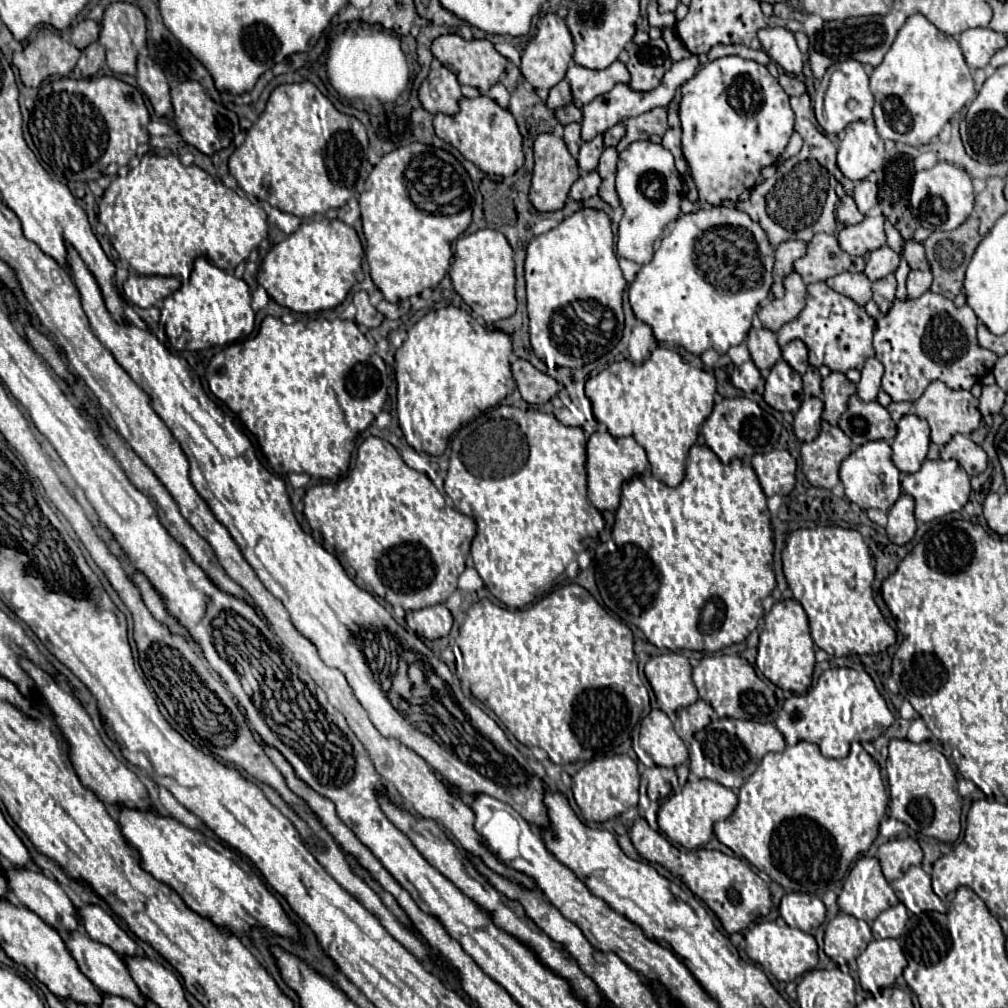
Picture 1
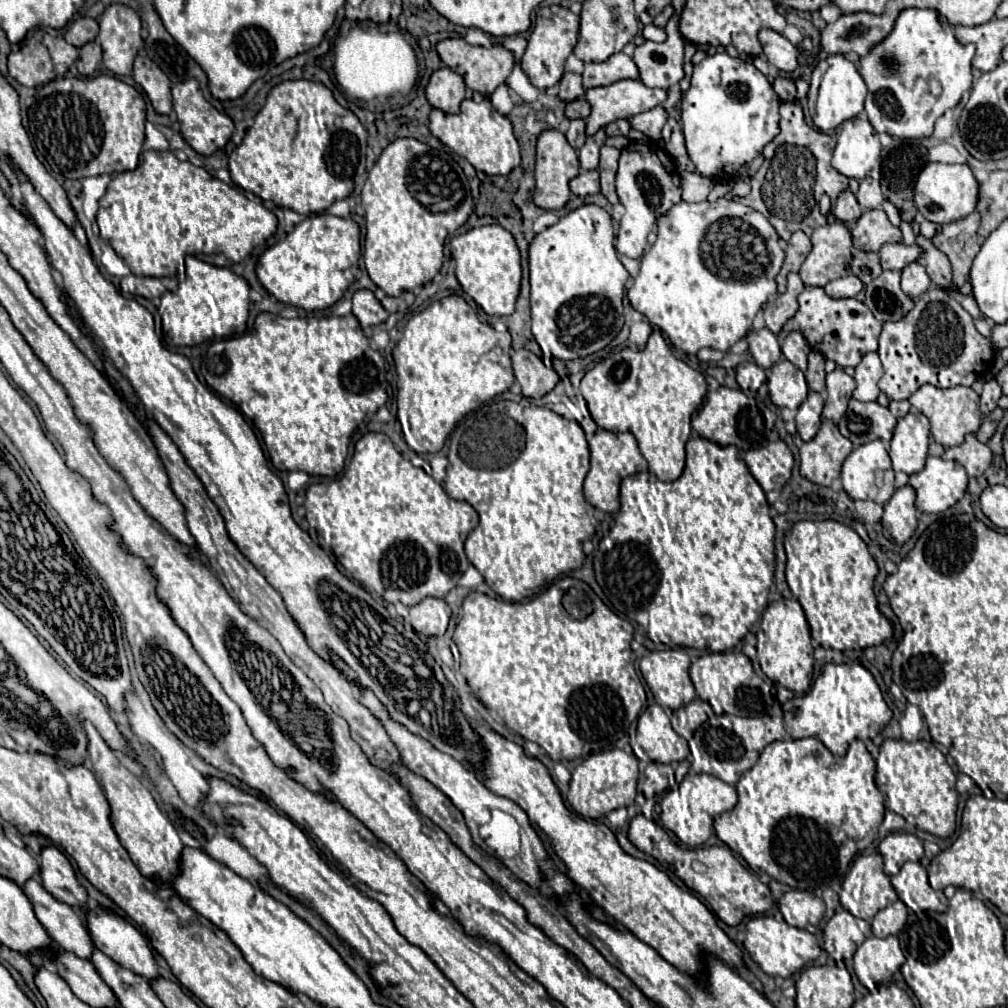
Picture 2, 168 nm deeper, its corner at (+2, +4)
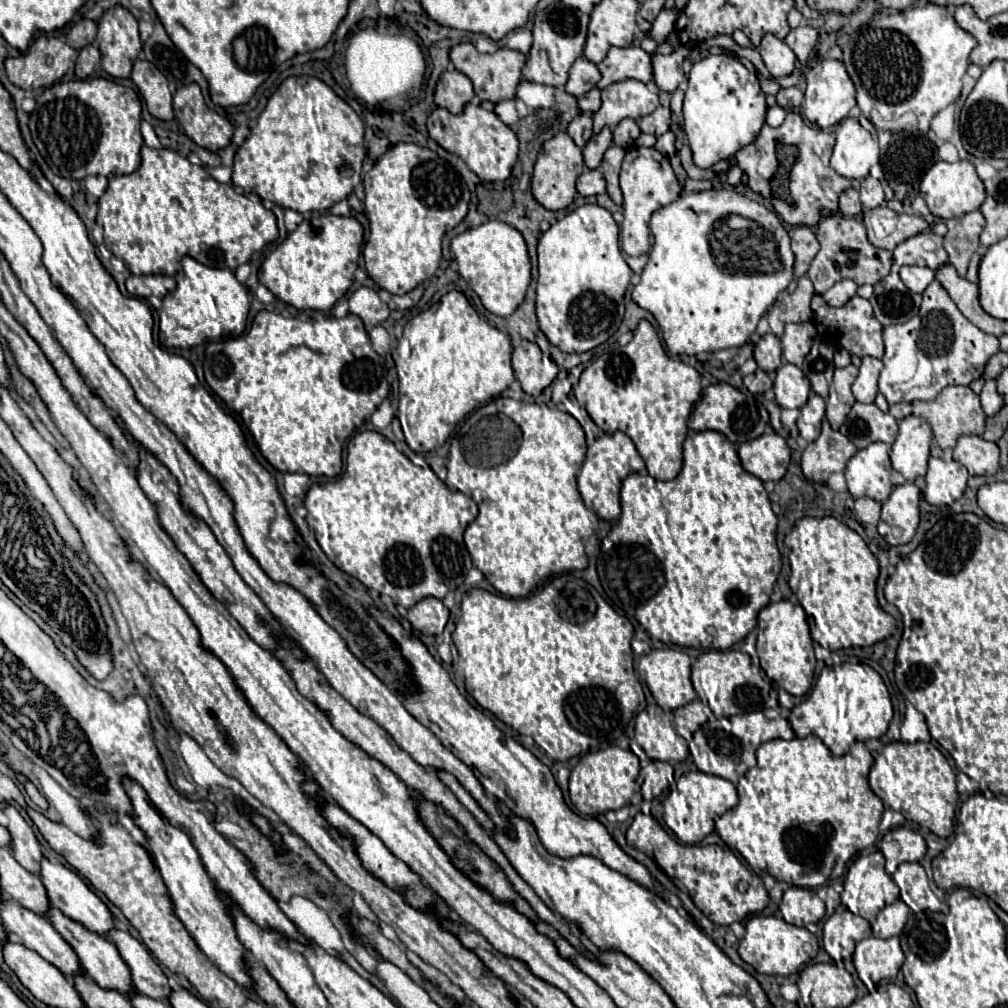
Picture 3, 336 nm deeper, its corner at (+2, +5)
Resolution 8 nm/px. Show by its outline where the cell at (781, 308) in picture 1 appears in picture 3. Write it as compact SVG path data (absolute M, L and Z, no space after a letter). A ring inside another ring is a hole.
M807 276L799 278L795 292L785 294L781 302L775 302L771 310L767 312L767 320L771 326L771 332L781 338L783 336L783 326L789 322L809 322L811 320L811 296L815 294L813 284L809 282Z

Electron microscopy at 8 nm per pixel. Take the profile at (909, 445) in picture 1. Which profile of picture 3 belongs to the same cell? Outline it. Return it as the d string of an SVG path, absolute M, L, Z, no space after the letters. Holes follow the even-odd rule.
M907 416L899 422L899 434L891 446L891 464L907 480L915 480L927 472L929 446L933 432L921 416Z

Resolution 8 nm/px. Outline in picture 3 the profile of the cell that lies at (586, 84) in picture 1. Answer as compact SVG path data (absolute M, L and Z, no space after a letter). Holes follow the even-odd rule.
M635 46L629 48L611 48L603 62L597 64L601 72L601 80L597 82L597 88L605 88L619 80L639 80L639 82L651 82L651 56Z

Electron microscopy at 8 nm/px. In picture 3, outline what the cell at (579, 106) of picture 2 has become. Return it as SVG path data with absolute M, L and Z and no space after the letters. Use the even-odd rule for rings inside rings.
M593 88L593 90L589 90L587 94L583 94L583 96L579 98L579 110L581 110L581 112L589 112L589 114L593 114L593 112L599 110L599 106L601 106L599 88Z

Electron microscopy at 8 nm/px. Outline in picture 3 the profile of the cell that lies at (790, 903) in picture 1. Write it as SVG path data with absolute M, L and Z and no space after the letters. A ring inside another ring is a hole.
M789 888L783 894L779 910L785 922L793 926L807 926L825 916L825 902L817 898L811 888Z

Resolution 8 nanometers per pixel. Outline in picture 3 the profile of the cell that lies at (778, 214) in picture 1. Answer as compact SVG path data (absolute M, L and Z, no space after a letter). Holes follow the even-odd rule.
M789 112L781 126L773 128L765 124L761 128L761 138L757 138L753 146L739 150L735 160L749 176L751 192L765 198L765 204L773 208L785 224L815 226L819 222L819 210L827 208L837 214L839 194L851 188L851 180L839 176L829 166L833 144L835 138L831 134L807 126L801 114Z

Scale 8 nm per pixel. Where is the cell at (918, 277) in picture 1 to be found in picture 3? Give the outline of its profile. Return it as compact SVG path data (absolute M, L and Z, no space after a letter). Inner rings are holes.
M901 266L899 276L909 290L921 294L933 282L935 272L931 268L921 268L921 266Z

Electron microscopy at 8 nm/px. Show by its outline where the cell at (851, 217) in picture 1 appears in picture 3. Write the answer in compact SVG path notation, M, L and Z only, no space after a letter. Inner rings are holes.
M849 188L845 190L841 196L839 196L839 210L843 216L851 218L851 216L859 216L863 206L859 202L859 192L855 188Z

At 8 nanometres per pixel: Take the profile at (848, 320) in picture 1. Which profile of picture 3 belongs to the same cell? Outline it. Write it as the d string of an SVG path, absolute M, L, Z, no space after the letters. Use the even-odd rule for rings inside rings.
M813 294L811 298L811 310L813 310L813 324L817 328L817 334L825 340L831 340L841 348L845 348L851 356L875 356L875 358L883 358L885 348L883 348L883 338L881 338L881 324L877 322L877 318L873 316L873 308L871 304L861 298L861 296L853 296L847 304L843 304L841 308L829 306L821 294Z

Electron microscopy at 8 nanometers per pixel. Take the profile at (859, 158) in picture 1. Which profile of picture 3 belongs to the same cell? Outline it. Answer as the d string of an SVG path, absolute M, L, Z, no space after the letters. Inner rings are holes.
M845 118L837 126L837 142L831 168L849 180L863 180L871 166L879 162L879 144L857 118Z

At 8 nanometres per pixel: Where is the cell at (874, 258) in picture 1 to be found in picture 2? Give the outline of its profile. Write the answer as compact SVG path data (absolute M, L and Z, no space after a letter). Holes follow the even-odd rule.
M887 243L885 247L881 247L879 255L881 255L881 265L883 269L903 269L909 263L917 261L917 257L923 253L923 249L913 243L913 245L903 245L903 243Z

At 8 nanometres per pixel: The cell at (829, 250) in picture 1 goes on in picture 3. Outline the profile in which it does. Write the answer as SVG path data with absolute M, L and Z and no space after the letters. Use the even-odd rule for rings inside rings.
M833 214L819 222L815 234L817 234L821 248L811 262L807 276L813 282L813 288L817 294L823 294L841 278L851 278L853 282L857 282L861 286L861 284L877 284L881 278L885 278L885 274L891 272L891 266L893 266L891 252L875 248L867 240L865 226L861 220Z

